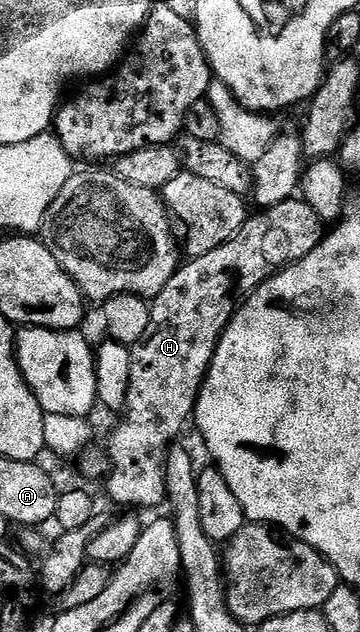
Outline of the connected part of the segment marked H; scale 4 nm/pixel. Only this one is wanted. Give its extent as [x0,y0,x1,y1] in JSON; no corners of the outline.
[104,198,324,509]

